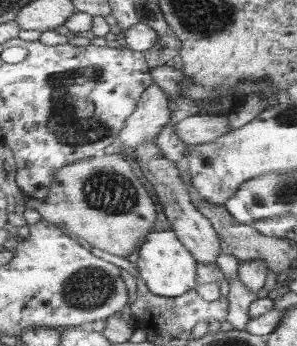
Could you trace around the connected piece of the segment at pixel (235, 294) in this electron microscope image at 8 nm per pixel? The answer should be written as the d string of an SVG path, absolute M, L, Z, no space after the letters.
M236 274L230 279L232 289L229 294L230 312L227 321L232 327L239 330L246 330L248 322L251 320L249 309L252 303L261 295L250 293L246 289L246 285L240 281L240 277Z

